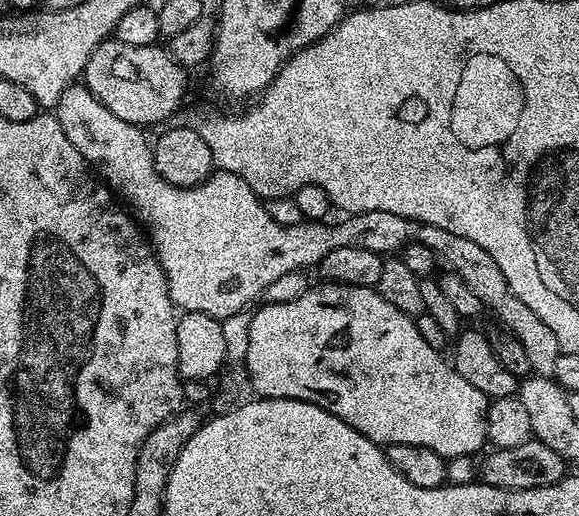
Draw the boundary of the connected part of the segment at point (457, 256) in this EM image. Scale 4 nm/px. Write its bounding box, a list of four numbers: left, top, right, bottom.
[56,85,563,377]

